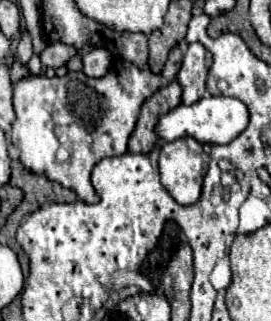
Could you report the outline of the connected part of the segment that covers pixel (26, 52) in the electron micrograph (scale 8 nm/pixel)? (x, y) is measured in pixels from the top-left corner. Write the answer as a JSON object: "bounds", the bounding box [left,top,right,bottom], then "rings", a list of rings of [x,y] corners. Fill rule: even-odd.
{"bounds":[16,29,32,63],"rings":[[[26,29],[22,31],[22,41],[18,43],[16,57],[18,57],[22,63],[28,63],[28,61],[30,61],[30,57],[32,57],[32,43],[30,43],[30,33],[28,33]]]}

